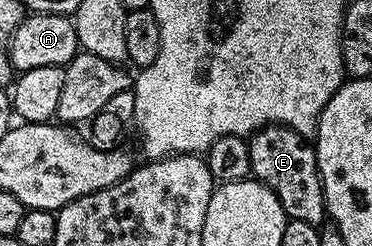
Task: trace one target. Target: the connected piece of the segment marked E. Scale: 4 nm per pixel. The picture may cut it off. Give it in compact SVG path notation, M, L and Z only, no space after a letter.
M265 125L251 134L248 150L251 176L272 189L288 219L305 221L317 227L325 224L324 192L316 151L305 137L285 125Z

